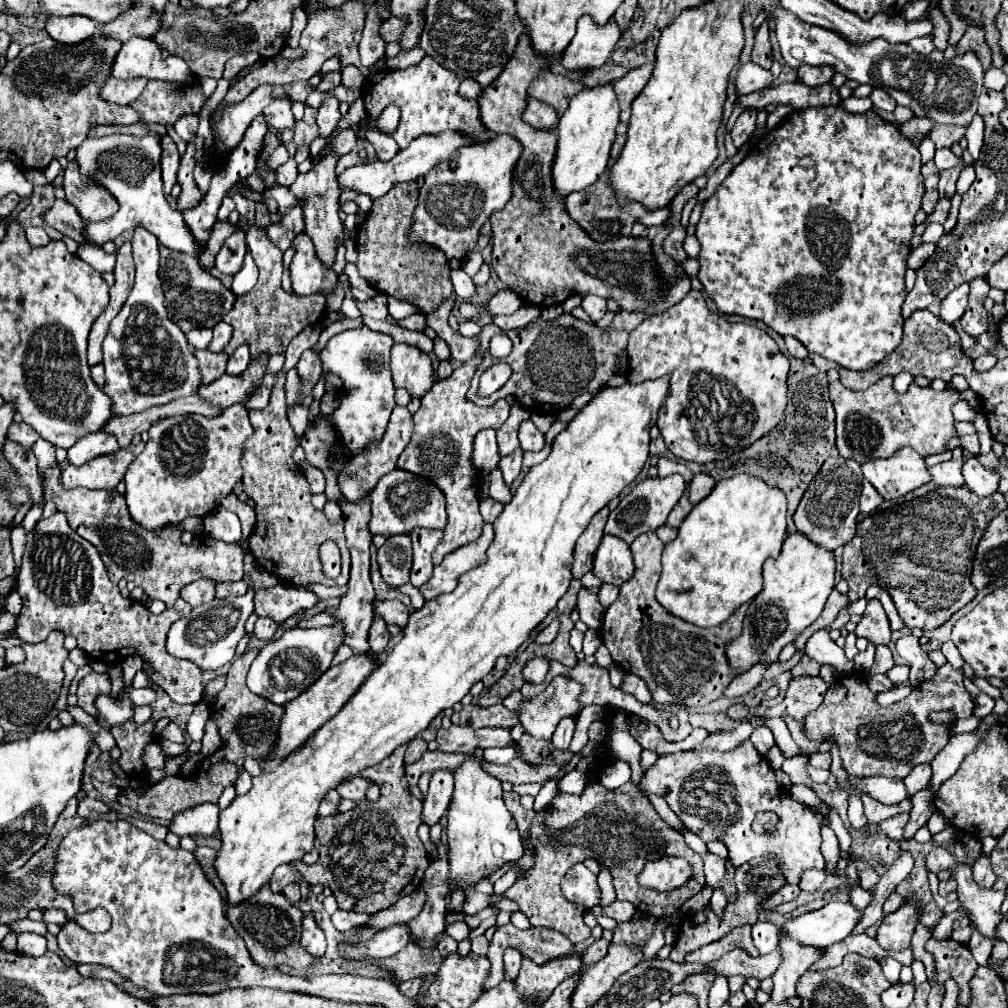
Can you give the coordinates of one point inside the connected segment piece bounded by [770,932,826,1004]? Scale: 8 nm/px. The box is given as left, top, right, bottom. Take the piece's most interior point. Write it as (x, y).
(797, 959)

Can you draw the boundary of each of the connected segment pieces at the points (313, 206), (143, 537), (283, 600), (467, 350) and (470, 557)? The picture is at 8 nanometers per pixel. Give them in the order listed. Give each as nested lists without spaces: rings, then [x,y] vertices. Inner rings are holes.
[[[328,152],[320,162],[314,164],[314,168],[310,172],[298,174],[296,182],[290,186],[290,192],[302,202],[308,236],[312,238],[318,258],[322,260],[322,264],[326,268],[332,268],[332,264],[334,264],[338,242],[346,242],[346,238],[348,238],[346,226],[342,224],[342,220],[338,216],[338,196],[340,196],[338,176],[336,176],[336,162],[338,160],[340,160],[340,154]]]
[[[60,466],[46,470],[44,498],[56,502],[58,510],[68,516],[68,524],[88,542],[92,542],[104,566],[110,572],[110,580],[118,584],[122,578],[140,586],[150,598],[158,598],[172,608],[180,598],[180,590],[198,580],[212,578],[216,582],[242,580],[242,550],[238,544],[226,544],[210,536],[196,536],[190,546],[180,542],[180,524],[168,524],[158,530],[142,528],[128,512],[126,498],[116,490],[88,490],[74,488],[66,490],[60,484]],[[196,554],[196,556],[194,556]]]
[[[278,584],[268,590],[258,590],[254,596],[256,614],[270,616],[274,622],[282,622],[290,618],[294,612],[302,608],[318,606],[320,598],[310,590],[292,588],[288,584]]]
[[[456,295],[450,296],[444,301],[444,304],[434,312],[434,316],[426,316],[428,318],[428,326],[448,342],[450,350],[452,350],[452,359],[458,361],[468,361],[474,358],[472,354],[480,348],[482,350],[482,362],[476,368],[472,378],[472,386],[468,390],[468,398],[479,406],[491,406],[512,394],[522,406],[534,410],[534,408],[542,408],[548,414],[556,414],[564,408],[568,408],[568,404],[584,394],[598,394],[602,388],[608,386],[608,380],[622,376],[622,368],[620,368],[620,352],[624,352],[628,348],[628,332],[626,330],[610,330],[610,328],[600,328],[600,334],[594,334],[594,324],[582,322],[578,318],[574,318],[572,314],[560,314],[554,320],[542,320],[536,318],[532,320],[528,326],[522,326],[518,330],[510,330],[508,336],[514,342],[514,350],[508,358],[498,360],[498,362],[506,362],[512,368],[512,376],[506,382],[504,388],[496,390],[490,397],[478,397],[480,374],[490,368],[496,358],[490,356],[488,352],[488,342],[494,334],[500,334],[502,330],[498,330],[496,324],[484,326],[482,332],[478,334],[478,338],[467,338],[456,334],[449,322],[449,315],[454,306]]]
[[[484,524],[484,532],[482,532],[480,540],[466,544],[464,548],[458,548],[456,552],[450,552],[442,560],[442,564],[434,568],[432,578],[424,586],[420,586],[424,600],[432,600],[440,594],[452,592],[458,584],[460,574],[464,574],[466,570],[484,562],[484,550],[490,546],[492,540],[494,540],[494,528],[492,528],[492,524]]]

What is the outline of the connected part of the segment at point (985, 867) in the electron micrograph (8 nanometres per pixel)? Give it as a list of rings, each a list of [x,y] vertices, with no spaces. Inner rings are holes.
[[[980,856],[978,862],[972,866],[972,870],[974,870],[974,882],[978,882],[980,888],[984,888],[984,890],[992,888],[996,876],[994,876],[994,872],[992,872],[992,868],[990,868],[988,856]]]

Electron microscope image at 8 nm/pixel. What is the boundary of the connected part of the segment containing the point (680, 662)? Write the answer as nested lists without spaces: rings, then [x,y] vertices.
[[[644,532],[640,538],[634,540],[630,550],[634,554],[634,566],[636,566],[634,576],[632,576],[632,580],[628,580],[620,586],[618,600],[608,606],[612,610],[606,610],[604,620],[602,620],[602,640],[604,640],[604,646],[612,654],[612,660],[616,664],[620,664],[626,672],[640,676],[646,682],[646,686],[650,688],[652,702],[656,702],[656,704],[680,704],[680,706],[692,708],[692,706],[706,706],[706,704],[722,698],[724,690],[730,686],[730,682],[742,674],[740,668],[732,668],[732,664],[728,662],[726,646],[732,640],[740,638],[742,622],[744,622],[750,602],[740,606],[724,624],[720,624],[716,628],[698,628],[690,622],[684,622],[684,620],[672,616],[670,612],[666,612],[662,608],[662,604],[656,600],[656,586],[660,580],[660,558],[664,552],[664,542],[656,536],[656,532]]]

